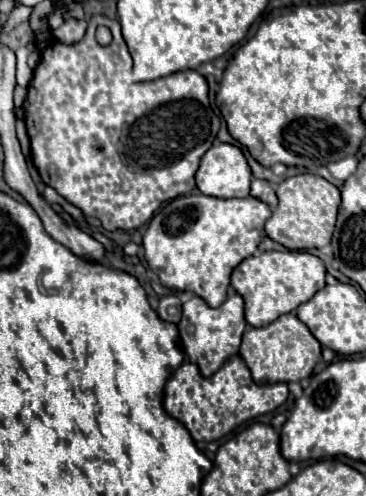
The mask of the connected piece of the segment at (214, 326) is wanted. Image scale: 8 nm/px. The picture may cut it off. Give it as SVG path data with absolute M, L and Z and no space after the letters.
M230 293L228 299L220 305L220 307L208 307L200 297L190 297L184 305L182 305L182 319L178 323L178 333L180 333L180 343L182 349L186 353L186 357L198 365L200 373L204 377L210 377L212 373L216 373L216 369L220 369L224 365L224 361L232 355L238 353L240 349L240 341L242 341L242 333L246 329L246 321L244 321L244 301L238 293Z

